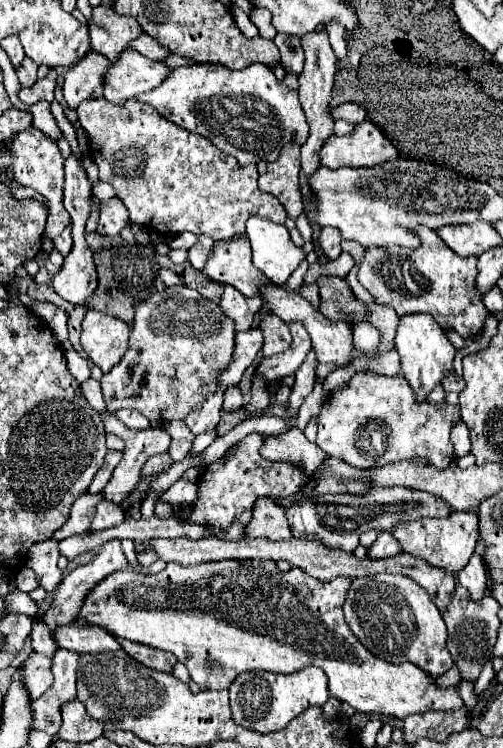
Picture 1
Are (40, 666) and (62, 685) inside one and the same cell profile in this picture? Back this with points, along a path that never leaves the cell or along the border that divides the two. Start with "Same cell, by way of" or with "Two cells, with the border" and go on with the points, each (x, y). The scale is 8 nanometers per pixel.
Two cells, with the border (32, 701), (41, 698), (41, 696), (43, 696), (43, 694), (53, 685), (54, 678), (51, 670), (52, 659)

